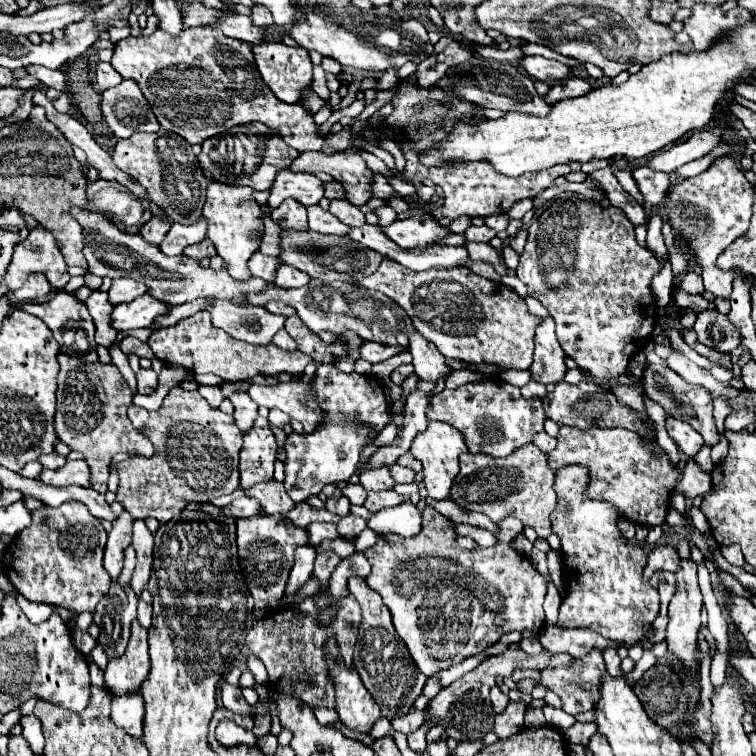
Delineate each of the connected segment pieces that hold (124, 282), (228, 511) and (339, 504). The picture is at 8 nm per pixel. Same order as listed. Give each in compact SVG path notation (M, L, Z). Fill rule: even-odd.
M129 277L113 279L113 285L109 289L109 303L117 305L117 303L123 303L123 301L129 301L129 299L135 299L137 295L141 295L145 291L147 291L147 287L143 283L133 281Z
M247 495L241 497L241 499L235 499L231 505L227 505L227 507L223 509L225 515L237 517L237 519L257 515L259 511L261 511L261 503L259 503L257 499L253 499L253 497L247 497Z
M339 497L337 501L333 501L333 499L327 499L327 501L325 501L325 509L331 511L331 513L337 513L337 515L341 515L341 517L349 513L349 507L351 507L351 503L349 503L347 497Z

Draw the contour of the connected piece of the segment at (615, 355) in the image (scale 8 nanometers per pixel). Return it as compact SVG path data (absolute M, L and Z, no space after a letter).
M563 193L553 199L551 205L547 205L547 209L533 219L525 251L517 267L517 277L527 285L529 295L539 299L551 315L545 317L535 331L535 361L531 365L533 381L541 381L545 385L563 381L567 371L563 363L565 353L599 383L627 373L627 361L645 347L655 327L657 301L651 293L651 279L659 271L661 263L637 243L635 225L619 207L603 207L599 201L581 199L577 193Z

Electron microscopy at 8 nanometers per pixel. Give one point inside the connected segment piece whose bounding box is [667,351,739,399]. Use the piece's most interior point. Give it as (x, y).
(689, 371)

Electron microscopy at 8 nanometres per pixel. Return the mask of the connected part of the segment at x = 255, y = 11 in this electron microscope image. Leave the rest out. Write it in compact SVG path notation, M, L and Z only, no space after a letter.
M255 5L255 7L251 7L251 21L253 21L253 25L257 23L257 27L269 27L269 25L273 25L273 17L269 15L269 11L265 9L265 7L261 7L261 5Z

